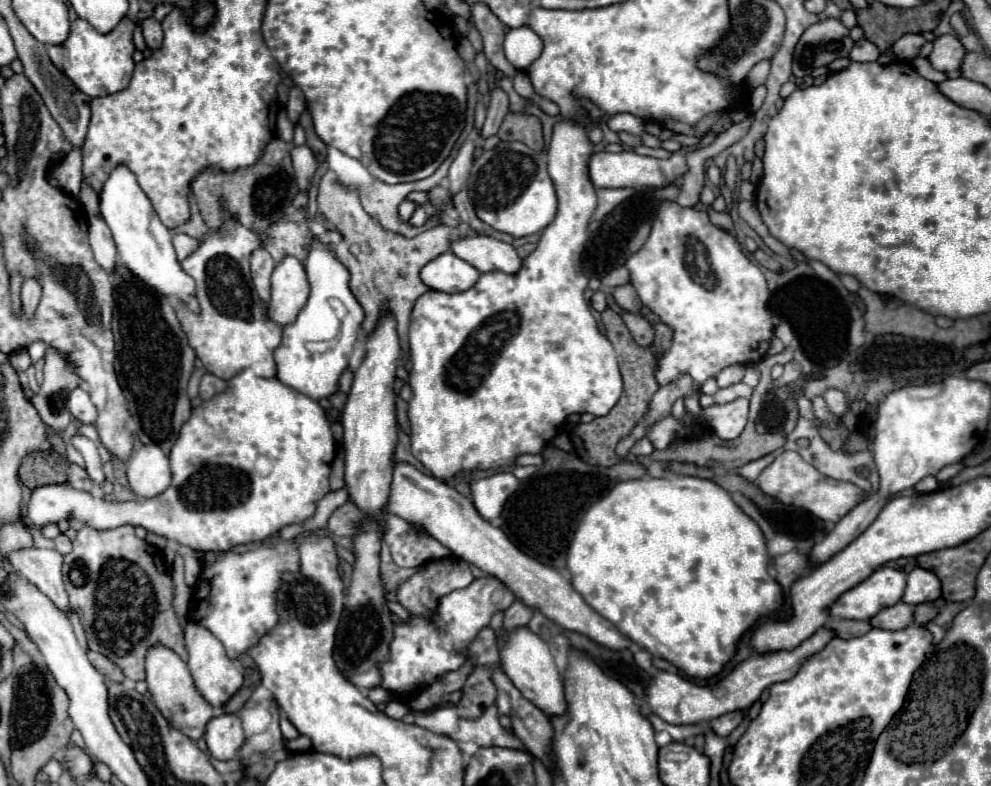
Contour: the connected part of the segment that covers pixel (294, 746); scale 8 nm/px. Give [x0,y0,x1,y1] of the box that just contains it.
[288,737,312,753]

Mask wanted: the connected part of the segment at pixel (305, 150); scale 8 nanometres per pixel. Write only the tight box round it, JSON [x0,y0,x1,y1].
[292,145,316,191]

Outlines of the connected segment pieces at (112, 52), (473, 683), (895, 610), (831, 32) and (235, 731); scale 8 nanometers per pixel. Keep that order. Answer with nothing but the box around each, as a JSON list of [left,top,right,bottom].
[[48,17,136,97],[456,667,496,719],[870,601,914,631],[794,17,854,77],[204,713,246,761]]

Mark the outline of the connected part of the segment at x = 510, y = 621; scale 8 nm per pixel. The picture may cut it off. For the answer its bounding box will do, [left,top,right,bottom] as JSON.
[502,599,534,631]

